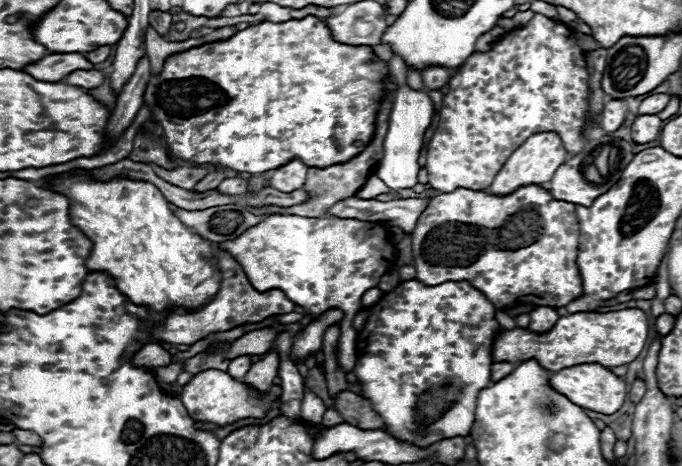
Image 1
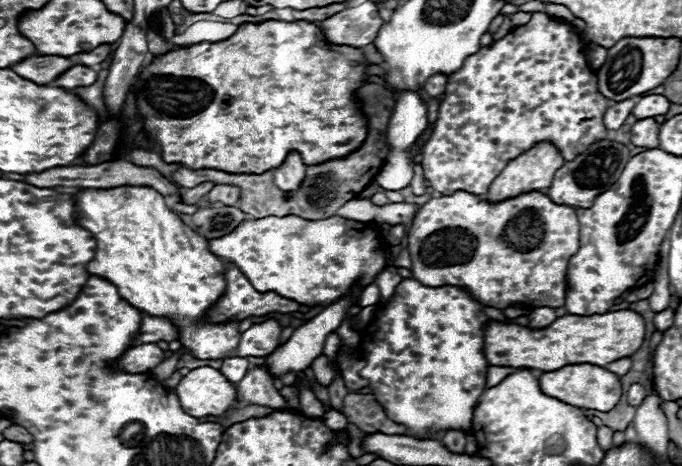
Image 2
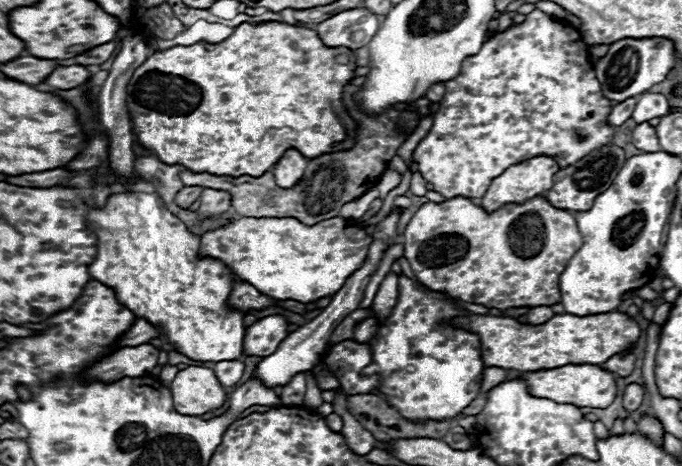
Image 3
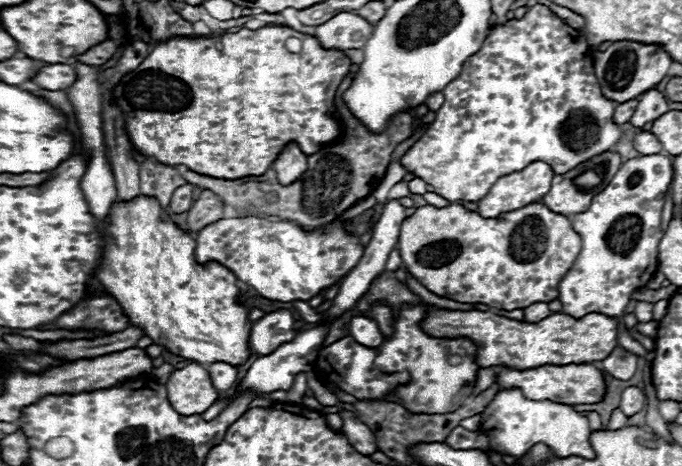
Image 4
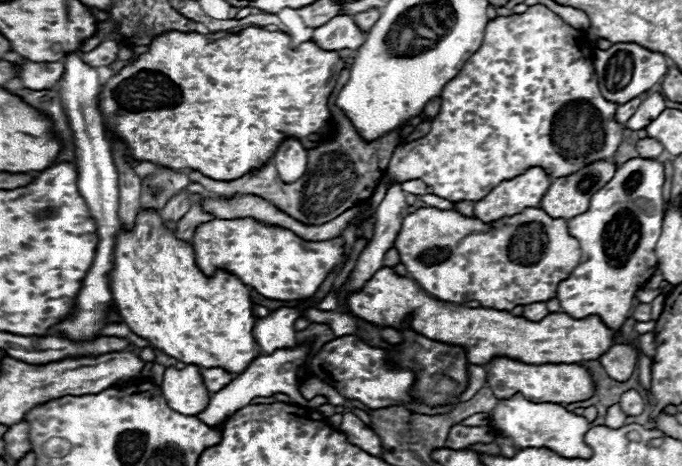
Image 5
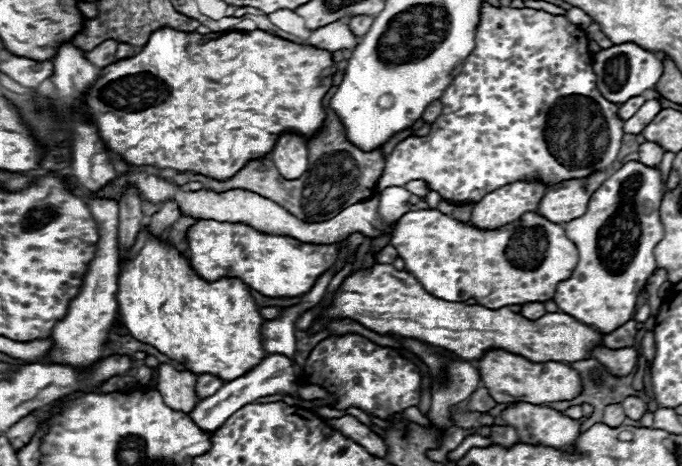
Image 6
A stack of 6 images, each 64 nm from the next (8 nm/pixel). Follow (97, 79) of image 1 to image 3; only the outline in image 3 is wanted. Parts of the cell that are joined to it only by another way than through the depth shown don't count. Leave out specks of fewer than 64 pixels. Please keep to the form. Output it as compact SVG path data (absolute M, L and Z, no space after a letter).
M56 66L46 78L44 84L52 86L54 90L70 90L82 86L88 80L90 72L84 66Z

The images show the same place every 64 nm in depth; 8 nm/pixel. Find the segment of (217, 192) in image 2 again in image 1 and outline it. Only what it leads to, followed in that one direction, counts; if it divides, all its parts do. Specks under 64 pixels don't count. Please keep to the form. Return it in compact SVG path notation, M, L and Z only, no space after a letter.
M226 178L220 182L220 186L216 188L220 194L226 194L226 196L240 196L246 192L246 180L242 178Z

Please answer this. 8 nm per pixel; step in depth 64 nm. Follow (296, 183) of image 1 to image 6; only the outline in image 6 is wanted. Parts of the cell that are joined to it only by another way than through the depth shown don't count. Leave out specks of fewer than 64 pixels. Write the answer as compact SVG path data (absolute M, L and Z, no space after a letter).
M284 132L278 136L272 148L272 160L284 178L298 178L308 168L306 140L296 132Z

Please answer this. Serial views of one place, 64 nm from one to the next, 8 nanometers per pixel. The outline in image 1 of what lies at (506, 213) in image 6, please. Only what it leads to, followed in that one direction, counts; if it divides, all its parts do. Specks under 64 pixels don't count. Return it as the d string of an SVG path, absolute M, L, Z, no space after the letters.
M542 132L542 134L536 134L536 136L530 136L504 164L504 168L496 174L492 186L490 186L490 194L494 196L506 196L506 194L512 194L514 190L518 190L520 186L530 186L530 184L536 184L536 186L542 186L546 182L552 180L556 168L560 164L564 164L564 160L568 160L570 156L566 154L560 138L554 134L554 132Z

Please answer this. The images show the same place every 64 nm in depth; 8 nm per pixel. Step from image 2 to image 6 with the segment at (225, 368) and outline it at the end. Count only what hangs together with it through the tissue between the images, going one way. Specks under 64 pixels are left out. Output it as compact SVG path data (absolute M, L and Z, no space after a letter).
M200 374L196 378L196 396L198 400L204 400L204 396L212 396L212 392L216 392L216 388L222 386L222 380L218 380L216 376L208 376L208 374Z

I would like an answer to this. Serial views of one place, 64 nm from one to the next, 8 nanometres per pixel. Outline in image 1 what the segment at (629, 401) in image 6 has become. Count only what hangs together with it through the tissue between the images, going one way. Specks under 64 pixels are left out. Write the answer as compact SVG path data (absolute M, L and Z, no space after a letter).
M634 380L632 386L630 386L630 392L628 392L628 398L630 398L634 404L638 404L638 402L642 400L644 392L646 392L646 384L644 384L642 380Z

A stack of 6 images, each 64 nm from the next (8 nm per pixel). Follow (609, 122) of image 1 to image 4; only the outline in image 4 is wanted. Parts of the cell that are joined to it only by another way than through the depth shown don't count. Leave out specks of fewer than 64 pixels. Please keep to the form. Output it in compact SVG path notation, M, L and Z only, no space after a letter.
M636 98L636 100L628 100L628 102L624 102L624 104L618 104L612 120L614 120L616 124L626 124L626 122L630 120L630 116L634 114L636 106L638 106L638 98Z

